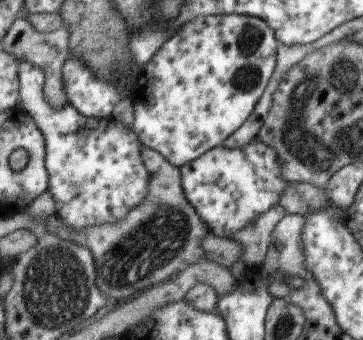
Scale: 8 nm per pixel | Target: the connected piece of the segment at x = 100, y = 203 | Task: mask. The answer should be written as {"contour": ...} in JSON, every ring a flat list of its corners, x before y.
{"contour":[[21,60,18,64,19,106,33,117,43,133,46,146,45,166,49,177,48,190,56,204,56,215,74,231,122,219,128,210,141,204,148,191,149,173,141,160,141,143,137,135,132,129,127,129,122,123,111,118,94,119,83,116,71,104,62,109,50,107,42,94,42,74,43,69,29,61]]}

